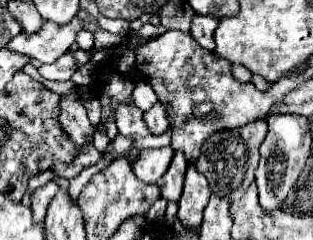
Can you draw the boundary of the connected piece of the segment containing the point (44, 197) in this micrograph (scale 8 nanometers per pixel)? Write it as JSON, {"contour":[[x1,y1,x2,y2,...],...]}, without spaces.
{"contour":[[48,181,46,185,38,187,32,193,32,211,34,211,34,221,44,221,46,217,46,207,52,201,54,193,58,191,58,185,54,181]]}

